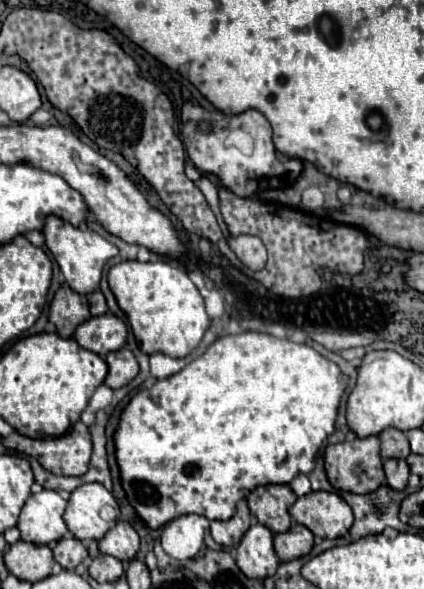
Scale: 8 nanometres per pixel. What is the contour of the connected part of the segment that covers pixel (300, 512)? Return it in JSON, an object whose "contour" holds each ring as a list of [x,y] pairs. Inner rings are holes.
{"contour":[[[309,492],[291,506],[291,518],[307,526],[315,536],[339,538],[353,524],[353,512],[335,492]]]}

